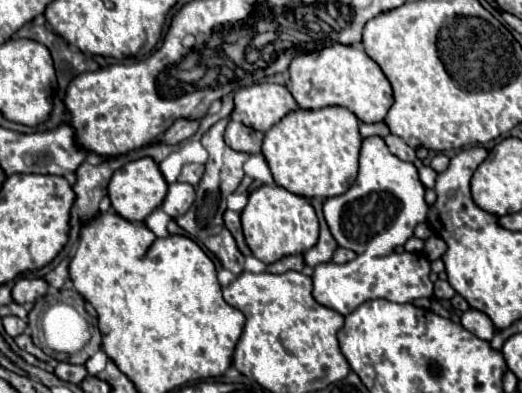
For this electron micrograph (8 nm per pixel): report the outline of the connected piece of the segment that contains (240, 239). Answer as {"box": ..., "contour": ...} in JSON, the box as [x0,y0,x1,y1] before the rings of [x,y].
{"box":[224,210,252,256],"contour":[[[226,210],[226,212],[224,212],[224,224],[226,224],[226,228],[232,232],[232,236],[234,236],[234,240],[238,242],[238,248],[242,250],[242,254],[244,254],[244,256],[250,256],[252,252],[250,252],[250,248],[244,244],[244,236],[242,236],[242,228],[240,228],[240,214],[238,214],[238,212],[232,212],[232,210]]]}

